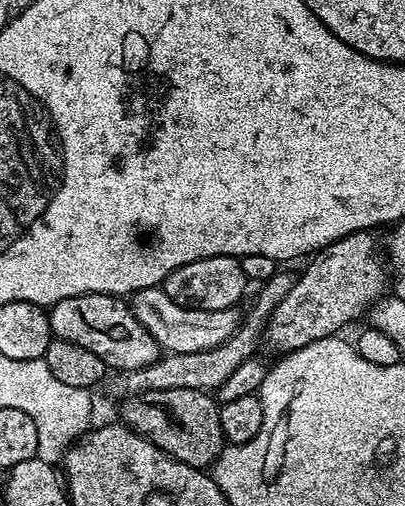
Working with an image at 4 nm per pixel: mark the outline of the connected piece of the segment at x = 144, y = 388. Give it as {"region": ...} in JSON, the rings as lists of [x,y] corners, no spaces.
{"region":[[[282,269],[275,270],[273,277],[257,288],[258,296],[254,299],[254,308],[245,312],[244,322],[234,331],[228,341],[216,345],[207,351],[200,353],[184,353],[183,355],[163,354],[152,365],[144,369],[128,371],[117,376],[118,387],[122,393],[145,393],[159,391],[160,389],[196,389],[207,393],[213,392],[235,371],[246,359],[255,354],[254,346],[259,345],[264,335],[264,328],[269,321],[270,315],[276,309],[280,301],[284,300],[288,291],[292,289],[295,276],[289,275]]]}

